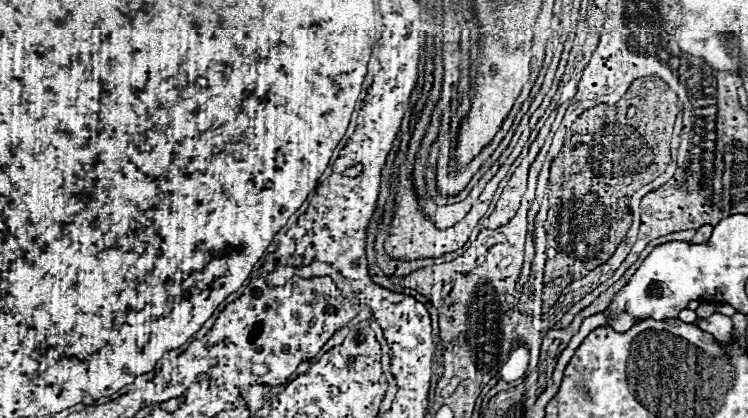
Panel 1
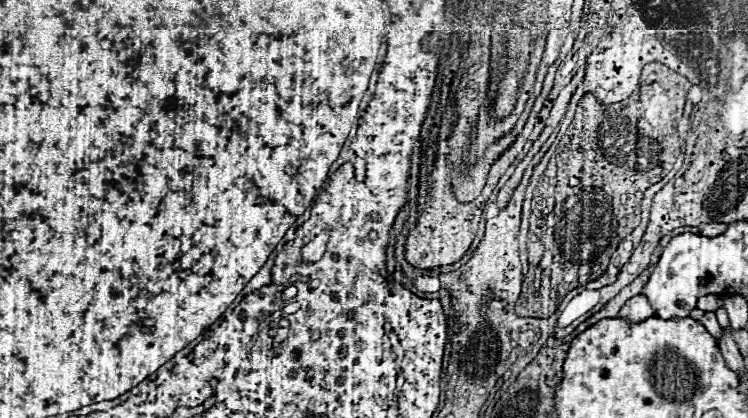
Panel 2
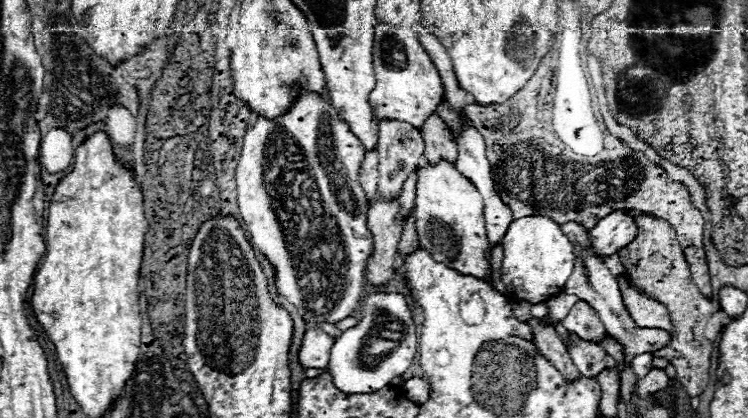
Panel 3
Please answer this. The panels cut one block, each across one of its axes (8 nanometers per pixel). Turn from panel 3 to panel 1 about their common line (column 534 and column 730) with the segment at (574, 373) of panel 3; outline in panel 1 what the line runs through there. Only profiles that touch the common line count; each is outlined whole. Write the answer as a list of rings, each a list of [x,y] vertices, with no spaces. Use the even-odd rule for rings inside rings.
[[[714,314],[706,320],[696,320],[696,326],[700,326],[700,330],[706,330],[708,334],[712,334],[716,340],[722,340],[722,344],[732,344],[732,320],[724,314]]]

